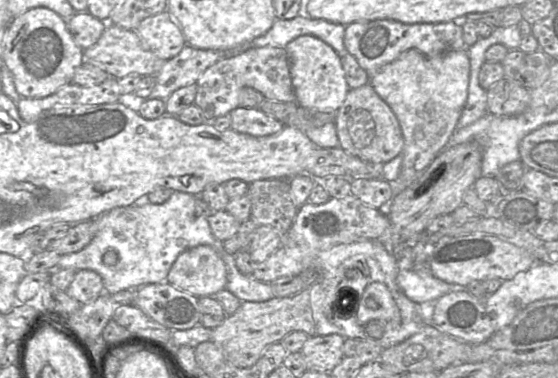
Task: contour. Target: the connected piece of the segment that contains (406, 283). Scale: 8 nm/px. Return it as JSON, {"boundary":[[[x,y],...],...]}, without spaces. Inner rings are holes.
{"boundary":[[[400,270],[396,281],[406,297],[415,303],[434,302],[450,291],[467,290],[440,280],[429,271]]]}

